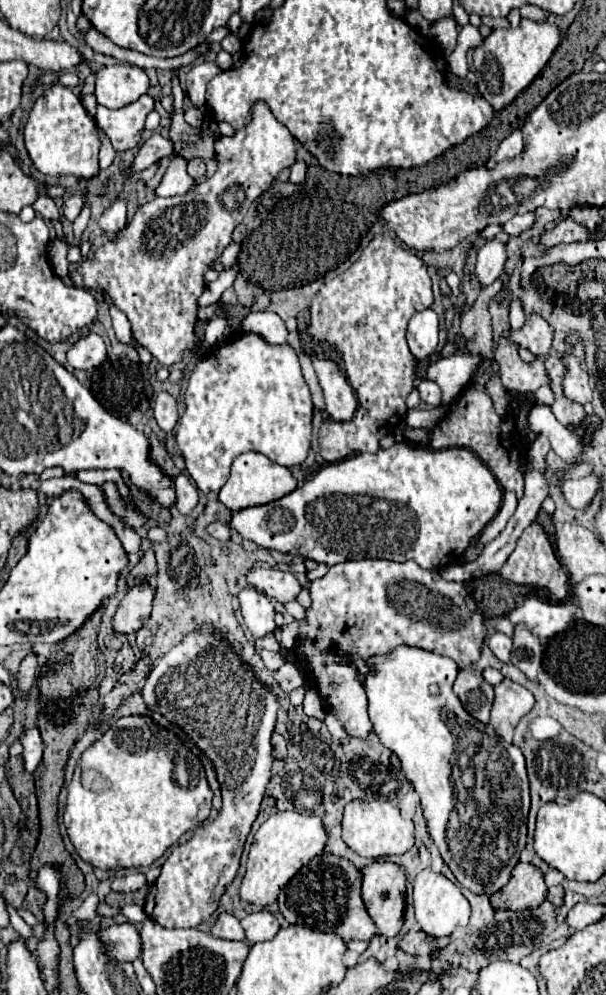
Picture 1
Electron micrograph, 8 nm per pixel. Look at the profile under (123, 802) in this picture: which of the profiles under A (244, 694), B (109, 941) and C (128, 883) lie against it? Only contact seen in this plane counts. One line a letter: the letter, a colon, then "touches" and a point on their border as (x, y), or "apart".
A: touches (198, 826)
B: apart
C: touches (135, 868)

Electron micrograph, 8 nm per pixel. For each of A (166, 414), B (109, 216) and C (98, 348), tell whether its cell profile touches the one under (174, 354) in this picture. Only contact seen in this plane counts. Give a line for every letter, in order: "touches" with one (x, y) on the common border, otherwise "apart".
A: apart
B: touches (119, 231)
C: apart

